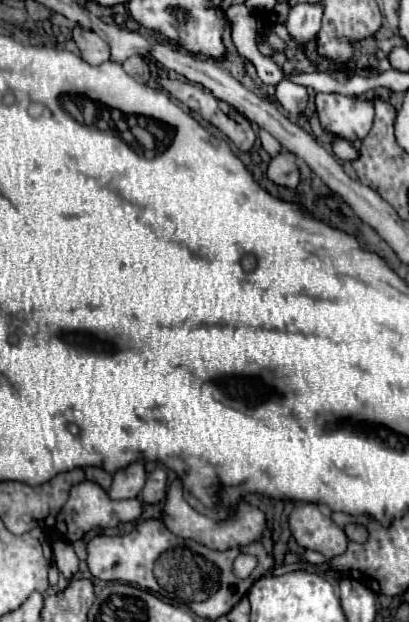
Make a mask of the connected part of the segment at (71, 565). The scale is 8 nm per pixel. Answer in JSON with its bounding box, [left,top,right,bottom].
[52,539,78,579]

